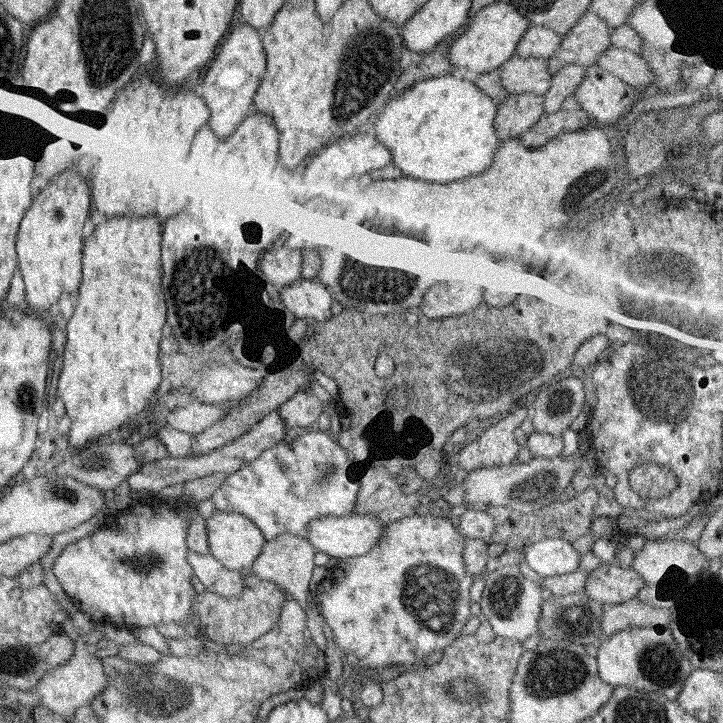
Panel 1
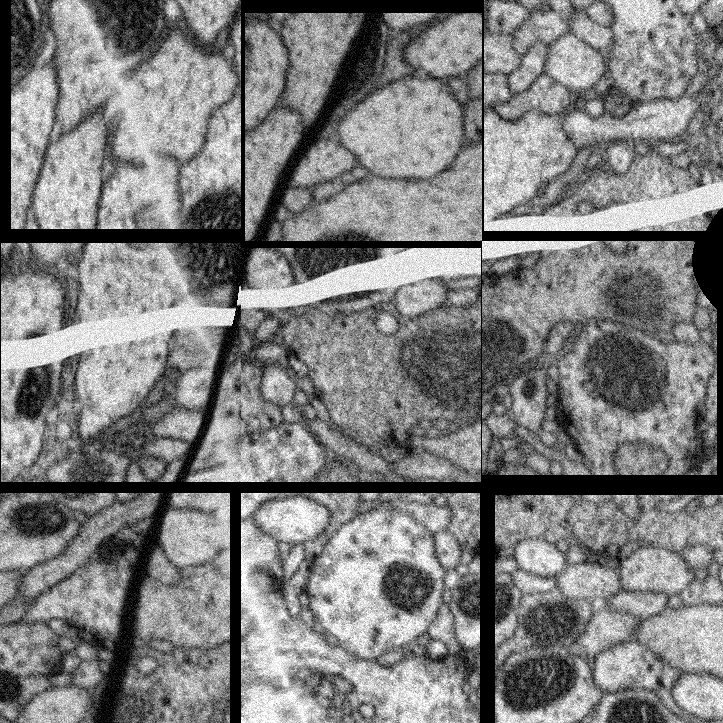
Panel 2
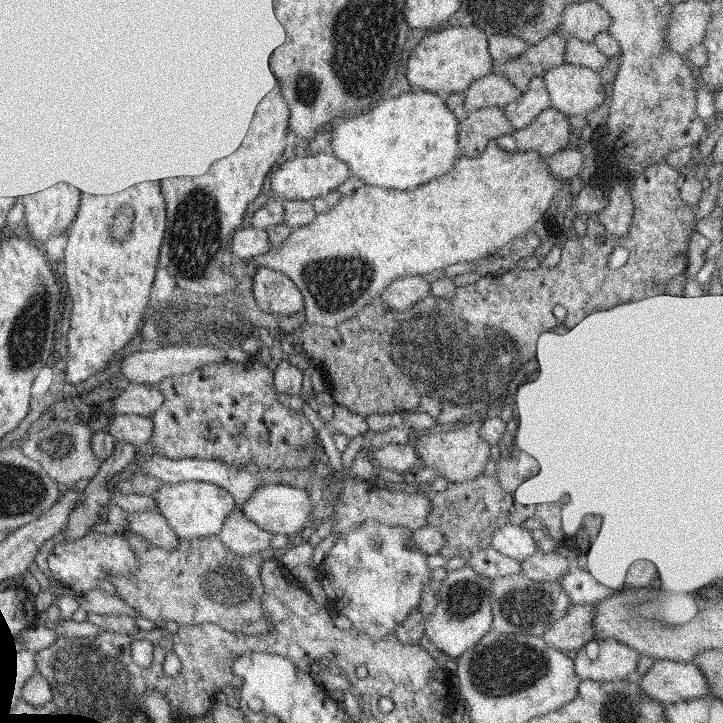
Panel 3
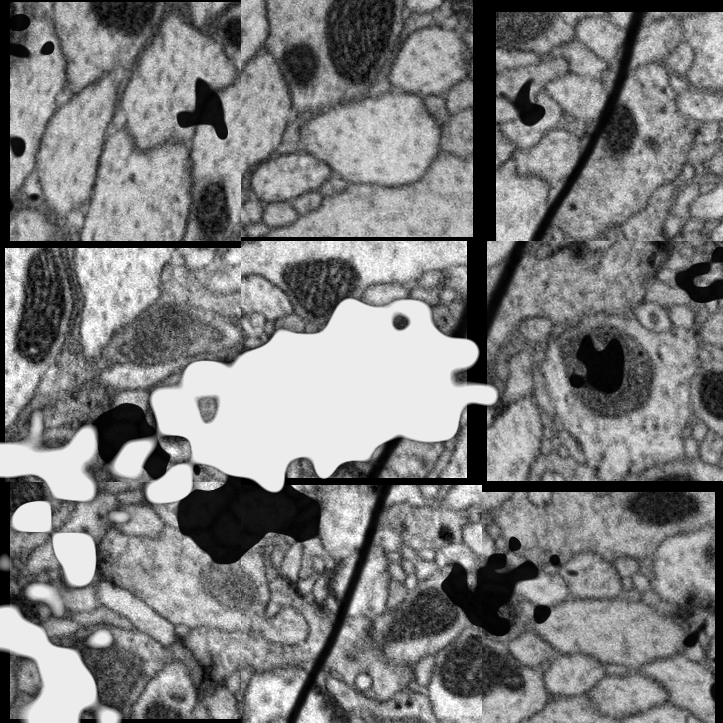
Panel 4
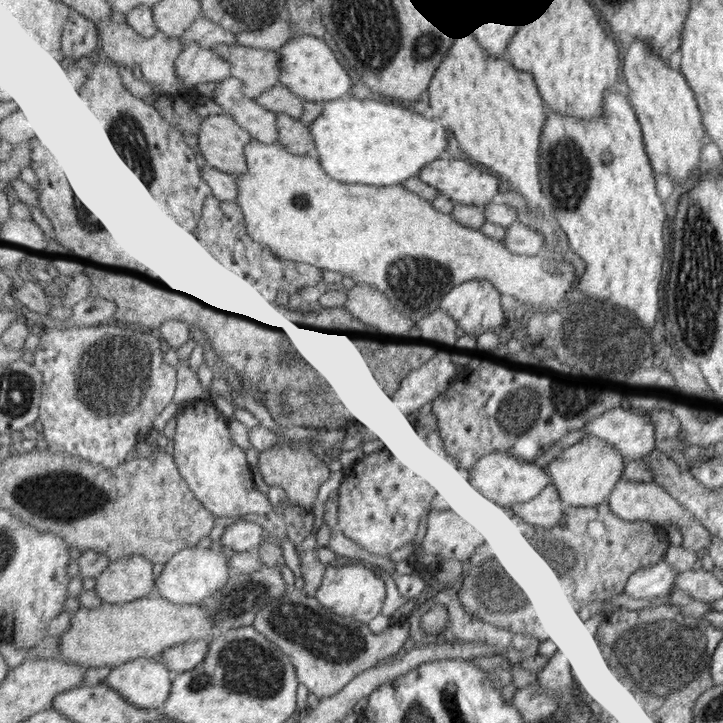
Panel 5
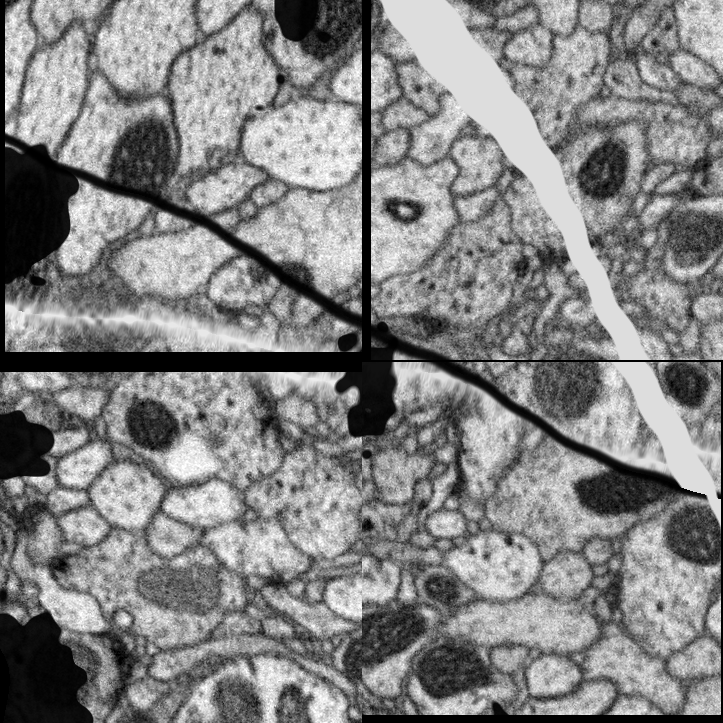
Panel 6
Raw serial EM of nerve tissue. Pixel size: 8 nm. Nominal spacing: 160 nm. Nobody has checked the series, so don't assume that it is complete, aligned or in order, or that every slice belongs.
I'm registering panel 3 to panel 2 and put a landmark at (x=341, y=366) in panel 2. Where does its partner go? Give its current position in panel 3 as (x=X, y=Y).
(x=354, y=363)

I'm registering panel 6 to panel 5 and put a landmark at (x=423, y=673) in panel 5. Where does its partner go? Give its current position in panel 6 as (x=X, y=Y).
(x=289, y=677)

